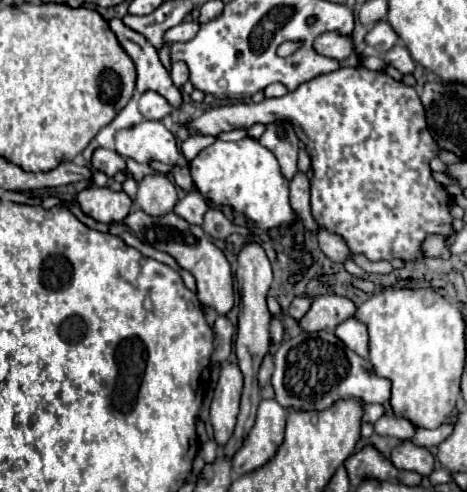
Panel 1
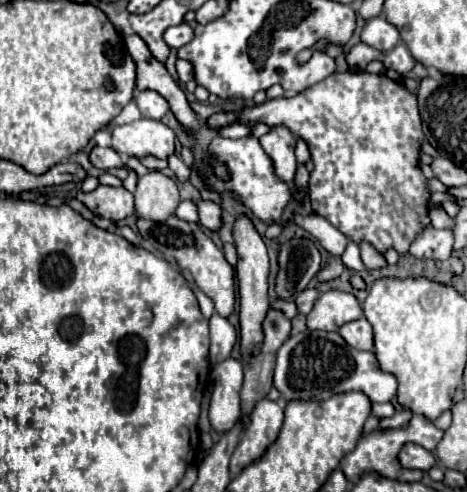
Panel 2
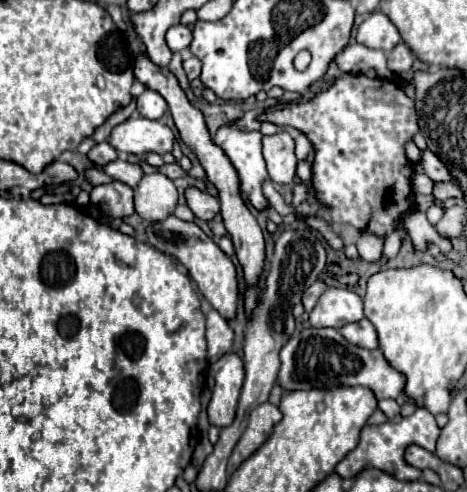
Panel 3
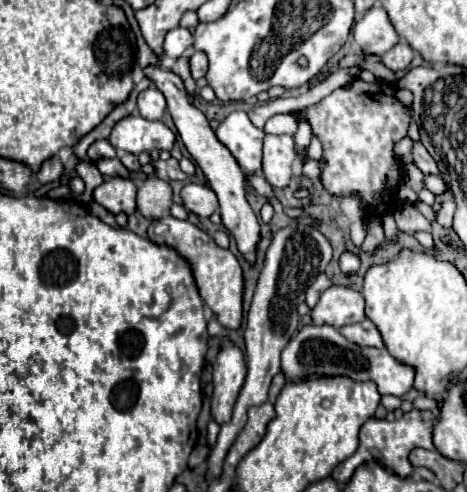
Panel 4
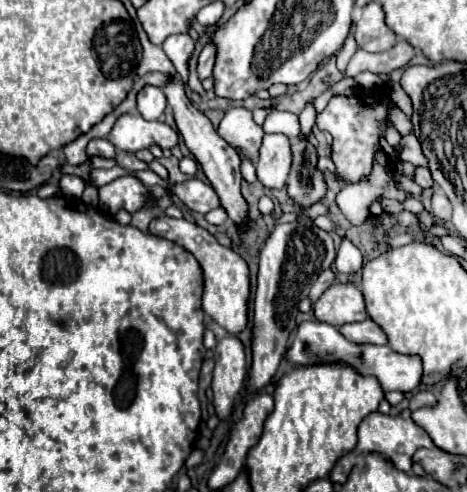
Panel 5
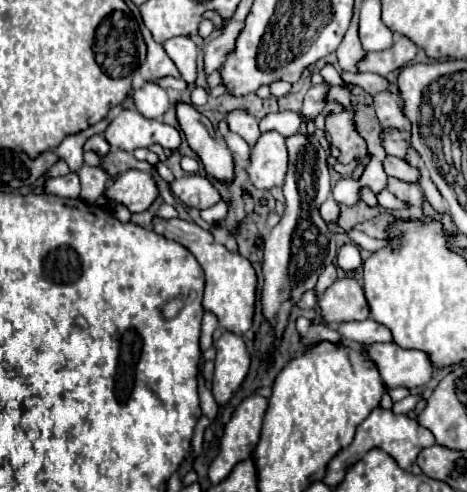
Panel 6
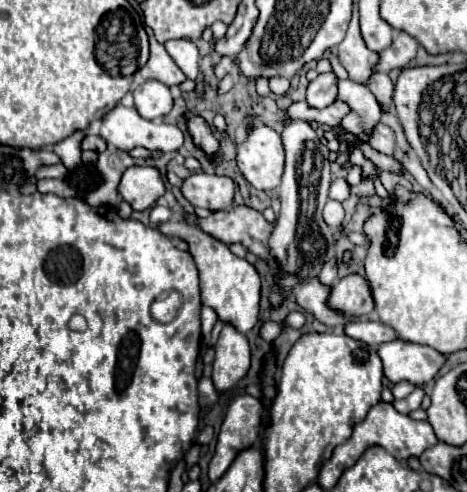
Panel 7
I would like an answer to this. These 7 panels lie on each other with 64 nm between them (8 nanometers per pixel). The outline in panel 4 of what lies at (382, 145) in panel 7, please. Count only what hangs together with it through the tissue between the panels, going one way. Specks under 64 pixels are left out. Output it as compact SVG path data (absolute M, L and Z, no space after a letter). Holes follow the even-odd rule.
M414 142L412 158L414 158L414 164L416 164L424 174L438 174L438 166L436 166L436 162L432 160L432 156L428 154L428 150L422 146L422 142Z

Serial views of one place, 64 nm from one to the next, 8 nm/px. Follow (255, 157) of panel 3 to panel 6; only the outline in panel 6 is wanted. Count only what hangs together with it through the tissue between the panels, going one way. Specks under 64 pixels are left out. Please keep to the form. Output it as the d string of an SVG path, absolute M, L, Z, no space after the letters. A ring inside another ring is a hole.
M236 110L236 112L230 112L226 116L226 120L228 120L228 126L232 132L242 136L250 146L256 144L258 136L260 136L260 128L258 128L258 120L254 116L250 116L244 110Z

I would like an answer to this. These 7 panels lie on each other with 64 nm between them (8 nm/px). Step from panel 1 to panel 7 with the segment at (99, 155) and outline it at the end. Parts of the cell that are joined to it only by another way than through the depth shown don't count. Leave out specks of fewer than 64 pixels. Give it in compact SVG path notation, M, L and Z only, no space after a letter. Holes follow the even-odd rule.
M86 134L82 140L82 150L94 150L100 154L106 150L106 142L96 134Z

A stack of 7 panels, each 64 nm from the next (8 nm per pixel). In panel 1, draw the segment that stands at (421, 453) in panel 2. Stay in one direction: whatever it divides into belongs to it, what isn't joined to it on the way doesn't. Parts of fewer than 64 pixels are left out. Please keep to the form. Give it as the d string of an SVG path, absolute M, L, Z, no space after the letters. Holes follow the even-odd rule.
M408 440L392 450L390 460L394 462L396 468L414 470L414 472L418 472L422 476L428 476L434 470L434 456L426 448L416 446L416 444L408 442Z

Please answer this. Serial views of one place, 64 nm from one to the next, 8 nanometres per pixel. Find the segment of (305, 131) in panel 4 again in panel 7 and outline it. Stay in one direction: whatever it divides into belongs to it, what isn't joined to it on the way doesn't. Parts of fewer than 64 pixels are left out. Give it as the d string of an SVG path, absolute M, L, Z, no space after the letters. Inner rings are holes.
M330 70L318 74L318 78L310 82L306 102L314 108L326 108L336 100L336 96L338 96L338 76L334 70Z

